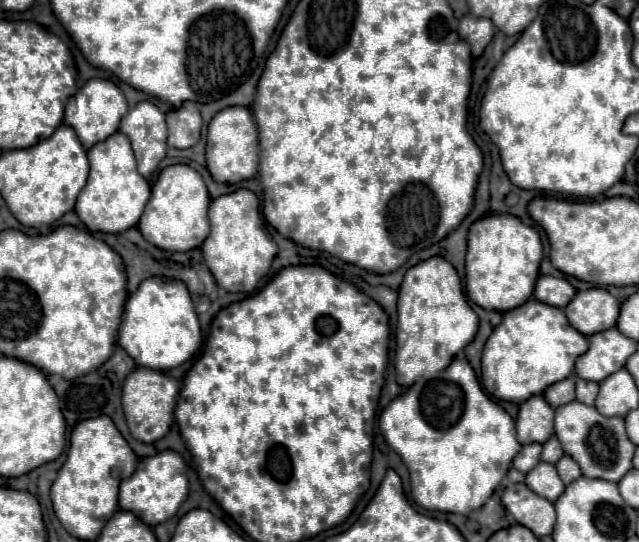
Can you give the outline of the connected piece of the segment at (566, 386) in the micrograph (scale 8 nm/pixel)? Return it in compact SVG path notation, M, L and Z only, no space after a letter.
M565 378L565 380L551 384L545 390L545 400L553 408L559 408L559 404L567 404L567 402L575 400L575 378Z

